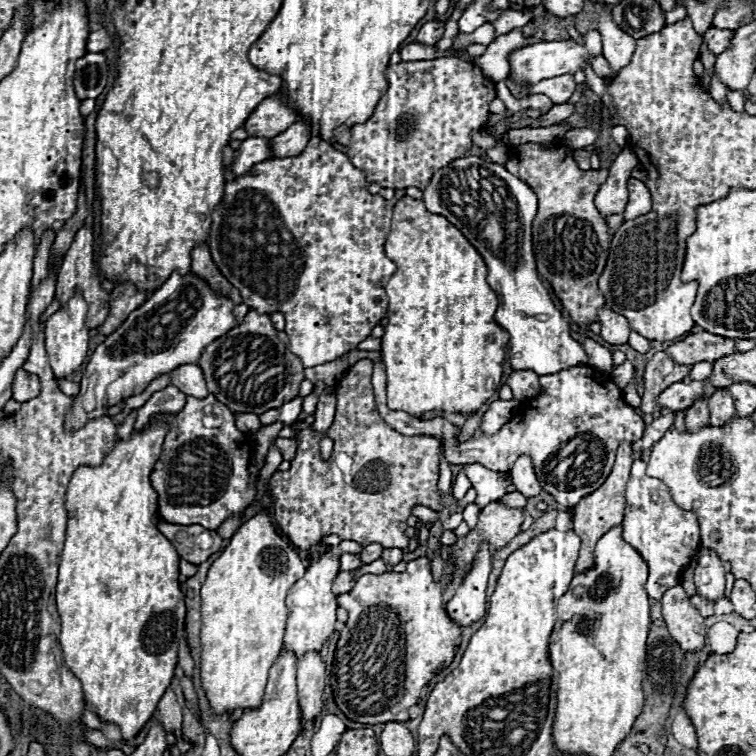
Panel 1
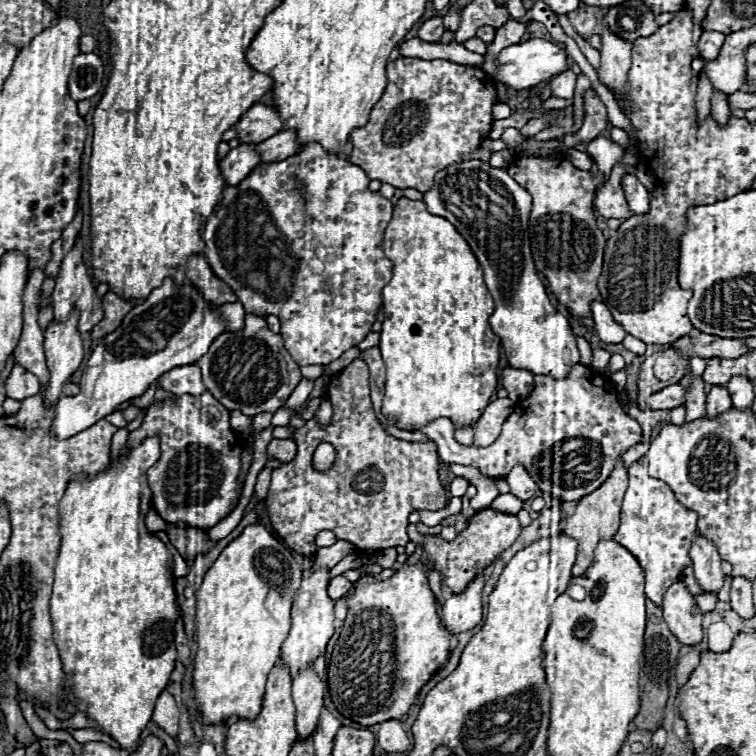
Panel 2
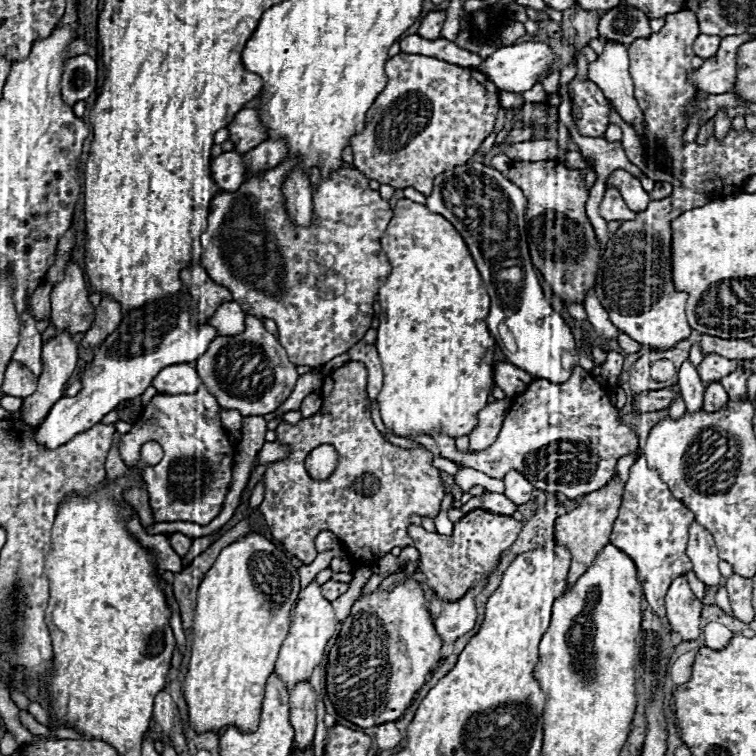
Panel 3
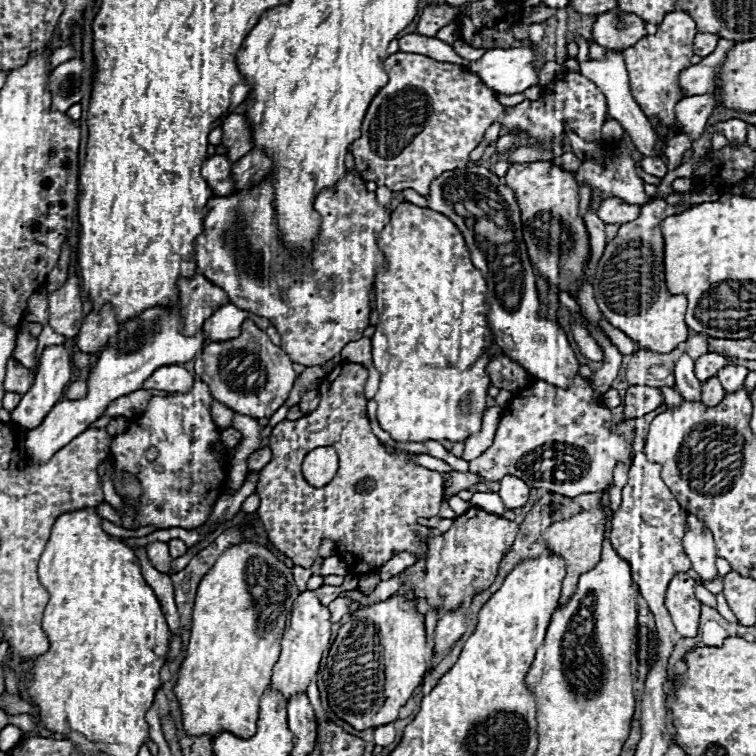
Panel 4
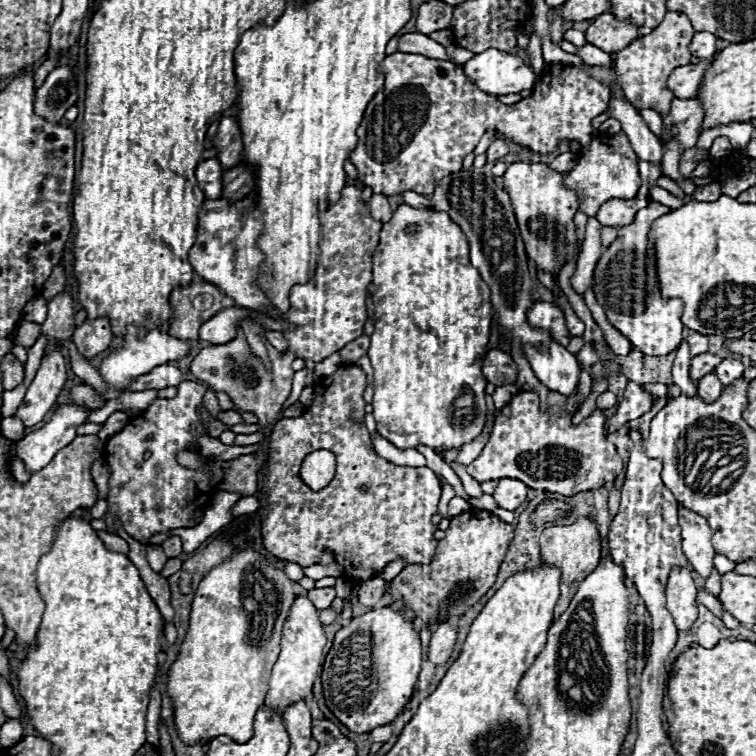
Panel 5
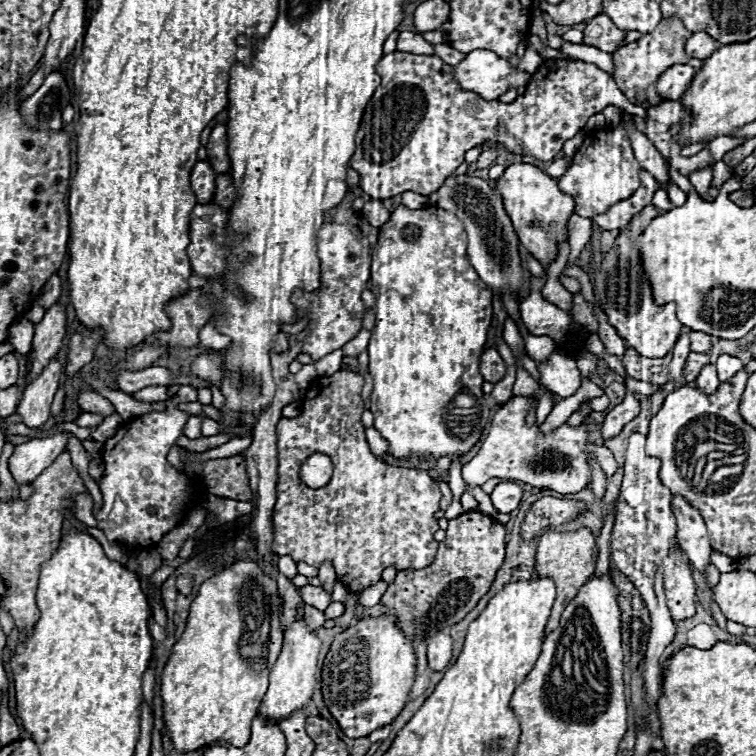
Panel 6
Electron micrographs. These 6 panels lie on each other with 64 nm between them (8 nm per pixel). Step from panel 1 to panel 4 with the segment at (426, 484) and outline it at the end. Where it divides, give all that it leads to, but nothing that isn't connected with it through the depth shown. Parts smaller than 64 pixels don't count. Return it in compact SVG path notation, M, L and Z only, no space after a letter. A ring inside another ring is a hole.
M344 362L338 364L330 374L326 374L318 386L320 404L314 412L298 418L298 420L282 420L274 426L270 434L270 450L272 460L260 470L260 480L256 484L256 492L260 496L258 516L264 524L268 540L272 548L280 554L288 556L294 564L310 568L320 556L318 546L322 540L332 540L336 544L338 556L348 564L350 574L372 574L390 558L400 552L412 552L418 560L426 556L422 538L432 536L432 528L418 524L418 518L436 516L440 510L440 502L444 498L444 480L440 472L416 466L406 456L388 454L382 442L372 434L368 416L366 416L366 398L364 384L368 378L368 370L362 364ZM320 446L332 446L338 452L338 472L322 488L312 488L302 472L300 464L308 452Z

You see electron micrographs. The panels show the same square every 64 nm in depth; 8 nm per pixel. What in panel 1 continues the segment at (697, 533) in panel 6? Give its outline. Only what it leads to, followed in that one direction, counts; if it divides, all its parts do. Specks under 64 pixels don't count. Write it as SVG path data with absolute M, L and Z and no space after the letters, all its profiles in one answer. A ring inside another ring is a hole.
M698 546L696 552L696 572L694 572L694 580L696 580L696 588L698 594L708 598L708 600L716 600L724 596L724 568L722 568L722 560L718 558L718 554L706 546Z

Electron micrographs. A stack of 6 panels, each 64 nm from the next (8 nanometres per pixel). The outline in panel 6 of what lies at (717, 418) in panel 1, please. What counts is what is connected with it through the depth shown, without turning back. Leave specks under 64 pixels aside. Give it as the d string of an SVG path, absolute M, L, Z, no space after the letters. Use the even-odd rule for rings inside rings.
M712 362L706 364L706 366L700 370L700 374L698 374L698 378L696 378L694 382L696 382L696 386L698 386L702 392L706 392L706 394L716 392L720 380L716 378L716 368L714 368L714 364L712 364Z

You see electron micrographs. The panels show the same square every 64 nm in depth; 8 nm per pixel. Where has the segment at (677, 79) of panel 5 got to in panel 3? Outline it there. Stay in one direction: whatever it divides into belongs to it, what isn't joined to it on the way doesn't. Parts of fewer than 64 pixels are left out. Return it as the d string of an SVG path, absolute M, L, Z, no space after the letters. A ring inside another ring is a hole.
M742 34L742 36L722 38L716 56L704 60L700 68L688 74L690 84L694 84L698 92L706 92L706 94L730 92L736 82L736 52L750 38L754 36Z

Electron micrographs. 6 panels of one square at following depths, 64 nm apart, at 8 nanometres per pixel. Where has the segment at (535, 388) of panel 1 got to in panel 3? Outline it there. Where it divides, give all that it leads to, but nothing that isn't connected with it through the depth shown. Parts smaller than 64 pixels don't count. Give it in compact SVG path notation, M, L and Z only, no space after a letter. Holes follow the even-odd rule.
M508 360L494 364L494 384L506 392L508 398L522 394L532 382L532 376Z

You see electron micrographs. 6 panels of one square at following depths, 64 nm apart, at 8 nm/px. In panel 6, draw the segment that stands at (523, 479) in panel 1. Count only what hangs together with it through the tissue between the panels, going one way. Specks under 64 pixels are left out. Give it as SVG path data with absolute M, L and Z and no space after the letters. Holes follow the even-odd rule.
M502 482L498 484L492 494L492 504L498 512L504 512L504 514L510 514L512 510L518 508L520 504L520 498L522 498L522 488L520 484L510 484L510 482Z

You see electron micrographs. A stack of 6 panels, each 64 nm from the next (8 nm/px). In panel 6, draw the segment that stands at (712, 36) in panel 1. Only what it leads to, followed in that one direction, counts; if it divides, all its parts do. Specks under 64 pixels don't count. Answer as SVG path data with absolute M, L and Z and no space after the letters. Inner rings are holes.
M694 32L694 34L686 40L684 48L686 48L686 54L688 54L690 58L700 58L700 60L704 60L704 58L708 58L708 56L716 50L716 40L714 40L712 36L708 36L706 32Z

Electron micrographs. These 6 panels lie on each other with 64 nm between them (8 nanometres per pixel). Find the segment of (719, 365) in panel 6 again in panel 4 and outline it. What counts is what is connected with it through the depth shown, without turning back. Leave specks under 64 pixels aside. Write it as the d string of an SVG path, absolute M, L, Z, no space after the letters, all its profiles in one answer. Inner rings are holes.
M728 364L716 376L720 378L720 382L726 388L726 392L734 392L744 384L746 374L748 374L748 368L740 366L740 364Z

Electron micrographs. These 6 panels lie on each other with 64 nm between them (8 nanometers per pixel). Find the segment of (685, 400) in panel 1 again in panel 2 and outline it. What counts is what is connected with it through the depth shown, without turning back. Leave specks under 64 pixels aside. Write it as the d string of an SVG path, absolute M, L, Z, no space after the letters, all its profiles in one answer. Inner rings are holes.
M680 384L666 386L660 392L646 398L646 406L650 410L672 410L682 404L684 404L684 388Z

